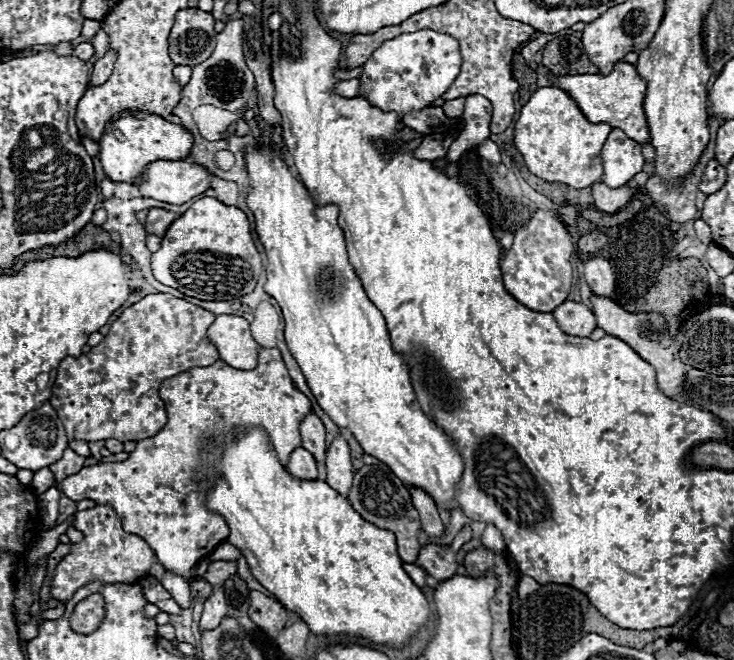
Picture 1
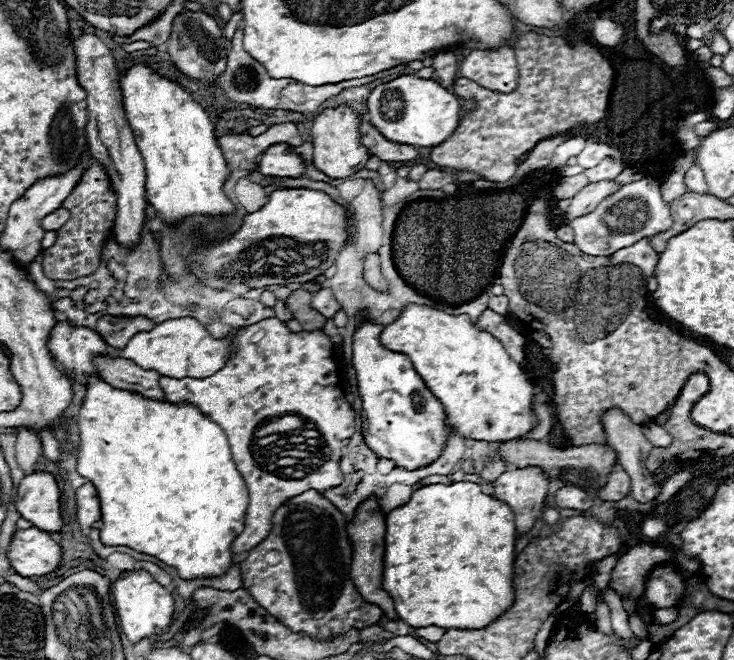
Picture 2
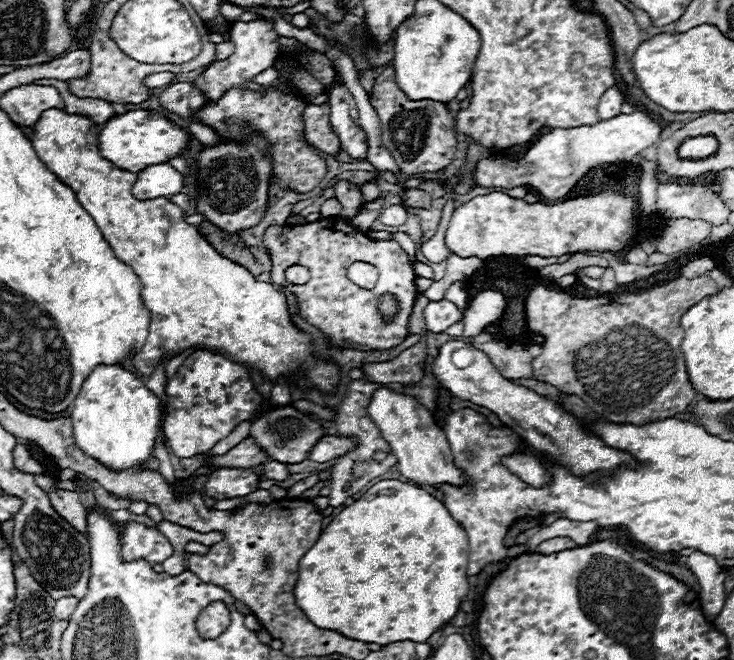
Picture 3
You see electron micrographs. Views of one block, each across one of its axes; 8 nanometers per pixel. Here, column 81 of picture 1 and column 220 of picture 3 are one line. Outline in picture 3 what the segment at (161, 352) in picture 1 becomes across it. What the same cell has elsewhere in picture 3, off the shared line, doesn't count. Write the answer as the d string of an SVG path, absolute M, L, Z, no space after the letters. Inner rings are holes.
M198 350L184 360L184 364L178 368L174 378L168 382L166 396L168 396L168 406L166 406L168 416L164 422L166 446L178 458L190 458L196 454L210 452L214 448L214 444L218 440L226 438L242 420L252 418L252 414L258 410L258 406L262 402L262 398L254 390L254 384L244 366L230 362L220 354L212 354L212 352L204 352L204 350Z

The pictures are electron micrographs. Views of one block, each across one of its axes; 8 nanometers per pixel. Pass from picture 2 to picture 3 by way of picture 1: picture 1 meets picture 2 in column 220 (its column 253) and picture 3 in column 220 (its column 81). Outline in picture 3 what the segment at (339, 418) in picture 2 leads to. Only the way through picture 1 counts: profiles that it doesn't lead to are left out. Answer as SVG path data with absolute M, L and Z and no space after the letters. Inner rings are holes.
M224 468L208 476L204 484L204 494L214 500L238 498L254 492L258 488L258 476L250 468Z

